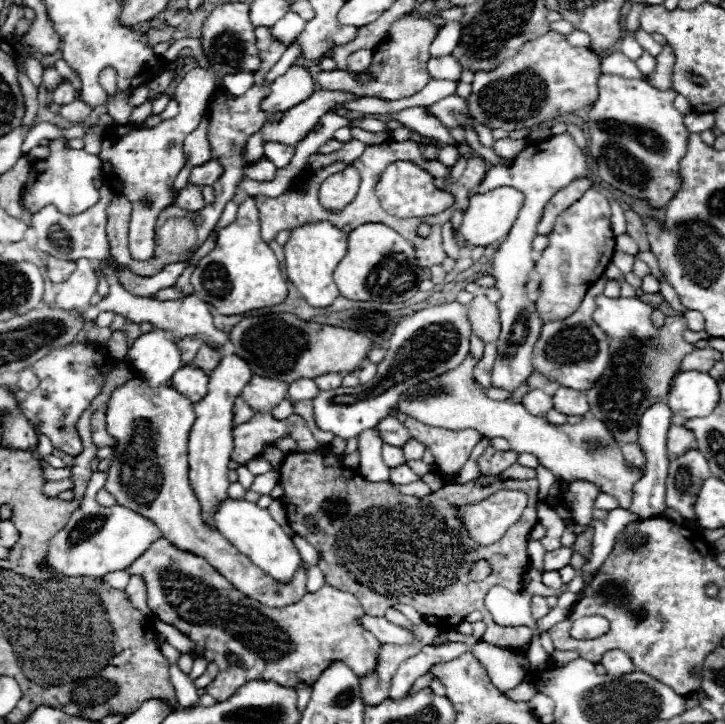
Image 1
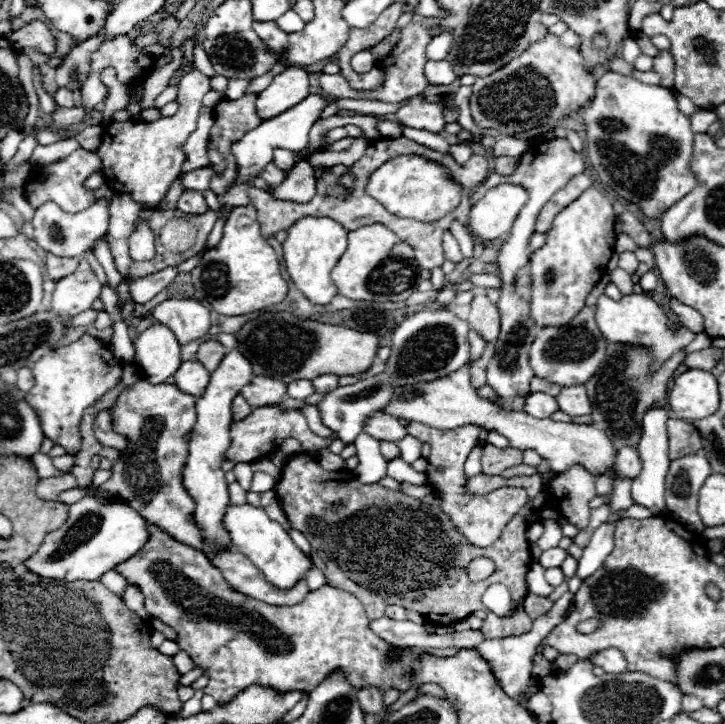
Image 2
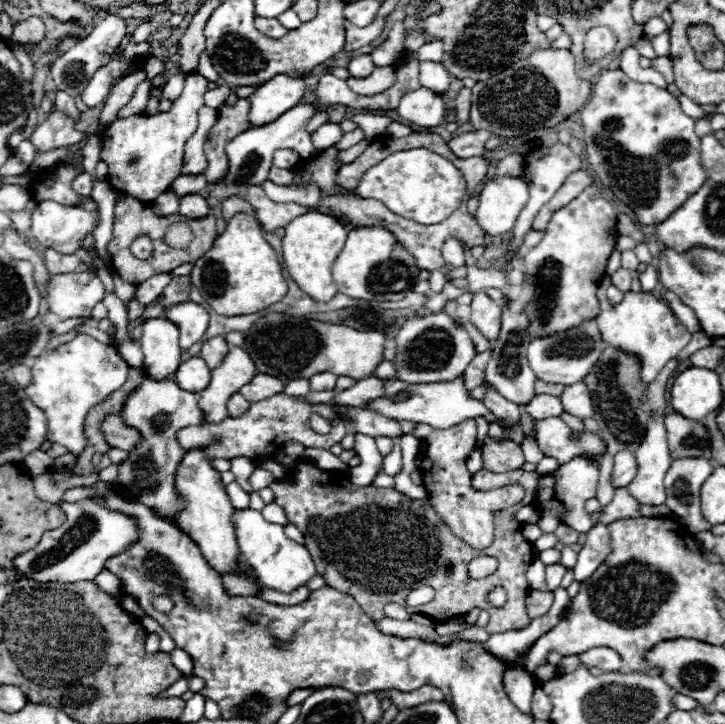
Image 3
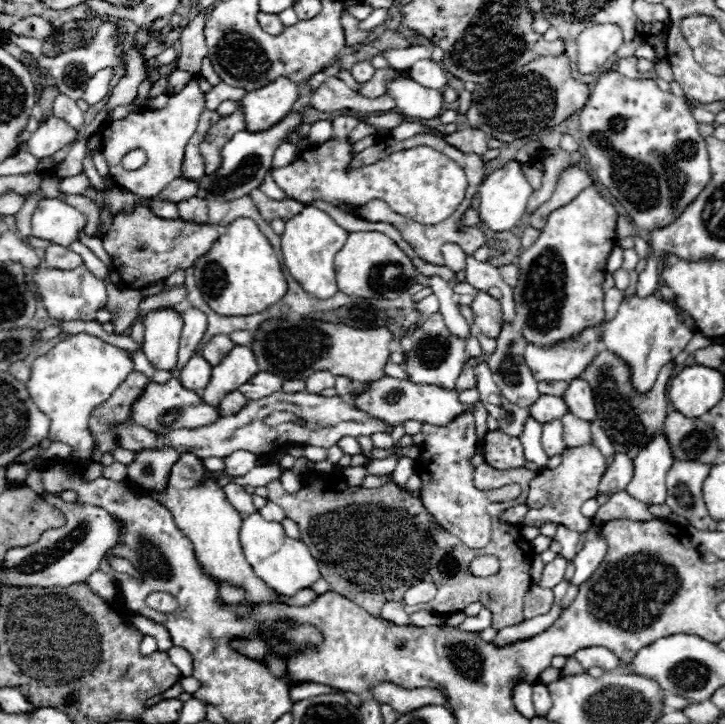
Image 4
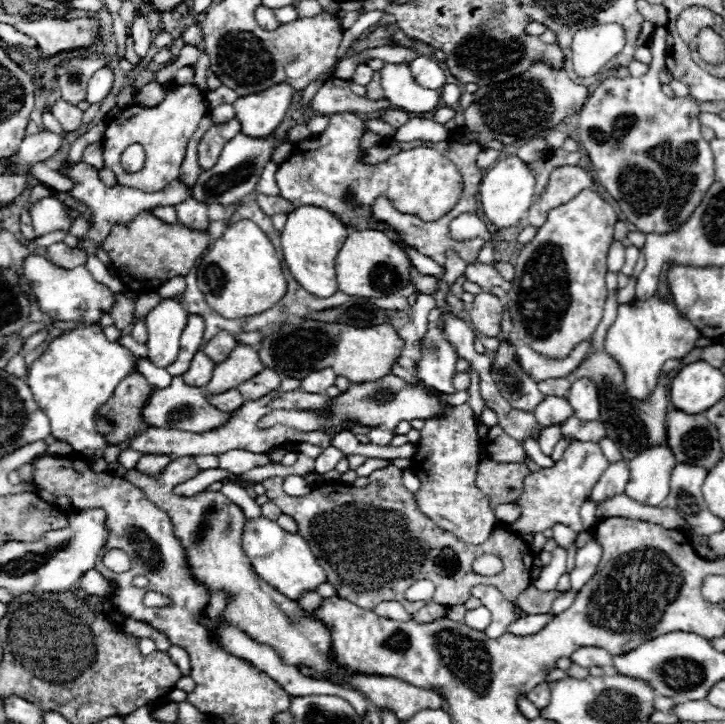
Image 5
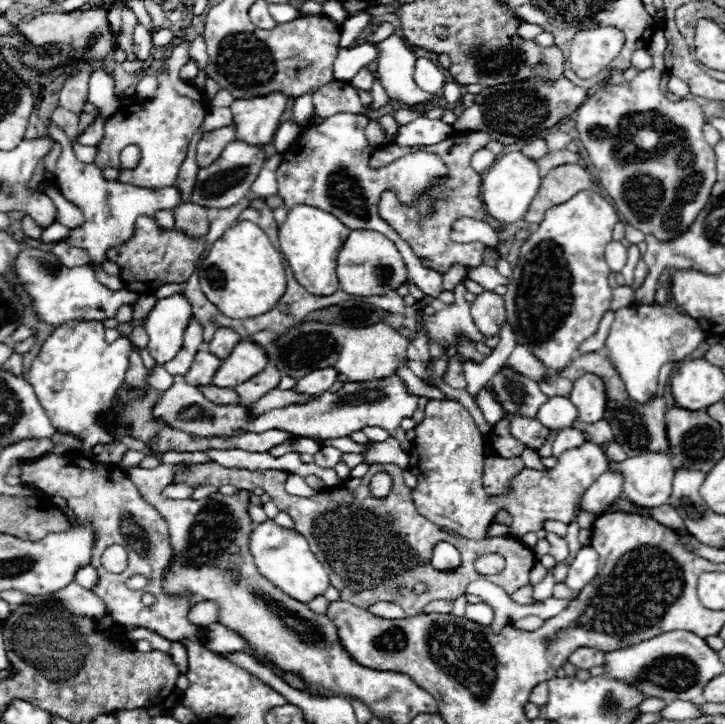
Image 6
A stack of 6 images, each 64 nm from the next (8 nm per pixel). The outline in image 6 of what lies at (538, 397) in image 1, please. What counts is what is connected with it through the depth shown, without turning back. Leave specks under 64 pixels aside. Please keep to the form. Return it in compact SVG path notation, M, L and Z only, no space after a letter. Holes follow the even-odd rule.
M552 396L538 408L536 418L550 430L564 430L578 418L578 410L568 398Z

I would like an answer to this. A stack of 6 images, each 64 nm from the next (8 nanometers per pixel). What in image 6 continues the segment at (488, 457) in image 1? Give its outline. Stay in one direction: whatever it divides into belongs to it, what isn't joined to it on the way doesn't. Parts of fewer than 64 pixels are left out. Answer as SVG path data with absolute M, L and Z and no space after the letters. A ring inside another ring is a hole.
M500 420L498 424L494 424L492 432L488 434L488 438L490 438L492 450L500 458L518 458L526 450L526 446L520 440L512 438L508 420Z

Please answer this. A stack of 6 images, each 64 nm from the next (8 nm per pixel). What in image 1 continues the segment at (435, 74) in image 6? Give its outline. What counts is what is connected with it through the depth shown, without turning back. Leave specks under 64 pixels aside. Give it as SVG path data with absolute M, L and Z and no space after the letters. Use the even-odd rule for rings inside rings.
M448 54L448 56L440 56L440 58L430 58L428 60L428 72L430 72L432 78L460 80L462 66L452 54Z

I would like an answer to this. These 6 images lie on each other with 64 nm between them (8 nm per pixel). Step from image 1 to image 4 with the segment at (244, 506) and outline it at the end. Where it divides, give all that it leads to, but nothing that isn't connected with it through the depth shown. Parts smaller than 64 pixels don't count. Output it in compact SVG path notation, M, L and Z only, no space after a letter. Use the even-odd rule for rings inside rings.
M260 512L242 516L240 526L240 546L242 552L264 584L268 584L274 592L294 596L302 588L310 588L318 578L322 578L316 560L312 558L308 546L302 540L292 540L284 534L282 524L268 522L260 516Z

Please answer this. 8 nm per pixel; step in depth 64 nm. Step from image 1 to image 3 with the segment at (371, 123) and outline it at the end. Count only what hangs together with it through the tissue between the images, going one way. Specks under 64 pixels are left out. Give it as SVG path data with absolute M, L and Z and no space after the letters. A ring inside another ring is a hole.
M392 122L392 124L388 124L386 134L390 134L392 138L402 138L402 136L412 134L412 128L406 126L406 124L400 124L400 122Z

